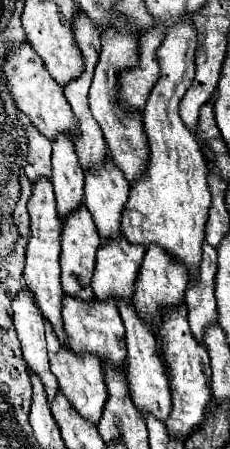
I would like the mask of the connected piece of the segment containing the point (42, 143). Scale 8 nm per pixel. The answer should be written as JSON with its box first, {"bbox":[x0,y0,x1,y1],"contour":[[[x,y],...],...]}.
{"bbox":[20,113,52,185],"contour":[[[20,113],[20,121],[26,127],[26,135],[28,135],[28,163],[24,167],[30,183],[34,185],[40,177],[50,179],[50,171],[52,171],[52,163],[50,163],[50,155],[52,155],[52,143],[40,135],[36,131],[36,127],[30,123],[30,119],[26,119],[26,115]]]}

